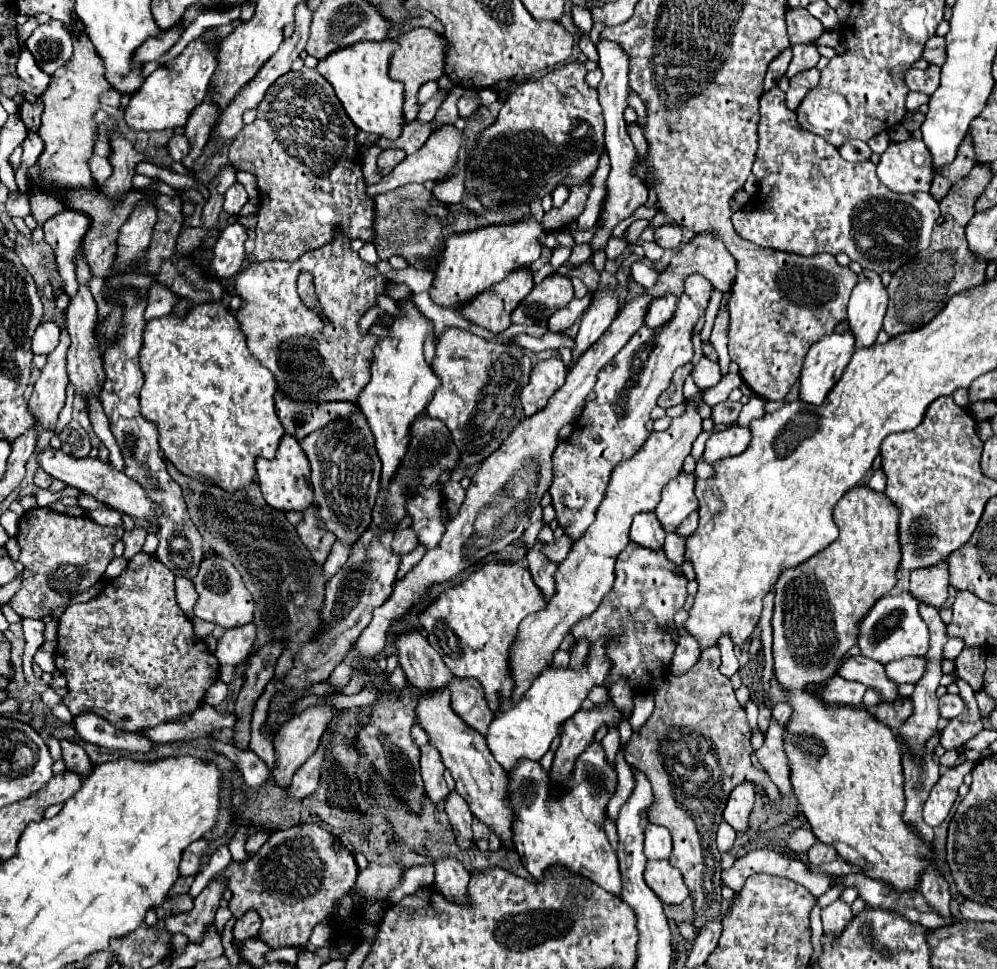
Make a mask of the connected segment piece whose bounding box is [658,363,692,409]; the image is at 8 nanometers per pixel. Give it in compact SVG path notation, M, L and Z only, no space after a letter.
M692 363L684 365L684 367L678 367L674 371L674 377L670 381L670 387L658 397L658 405L662 409L668 409L668 407L674 407L674 405L680 405L684 401L684 395L682 395L682 385L684 385L684 379L686 375L692 371Z

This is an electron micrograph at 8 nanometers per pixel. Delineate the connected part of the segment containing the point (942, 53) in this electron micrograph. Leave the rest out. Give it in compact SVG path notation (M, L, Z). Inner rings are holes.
M930 37L930 41L926 41L926 49L924 49L924 55L922 55L924 61L928 61L930 65L942 65L946 61L946 41L944 37Z

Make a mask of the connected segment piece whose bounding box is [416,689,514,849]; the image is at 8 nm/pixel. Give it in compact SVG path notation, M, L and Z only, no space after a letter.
M436 691L420 695L416 723L428 733L430 743L440 751L446 769L452 773L456 781L456 791L466 799L474 817L478 817L490 831L494 831L502 847L512 849L512 827L514 827L514 811L508 807L508 775L494 761L490 749L486 747L484 735L470 729L462 719L450 709L450 691Z

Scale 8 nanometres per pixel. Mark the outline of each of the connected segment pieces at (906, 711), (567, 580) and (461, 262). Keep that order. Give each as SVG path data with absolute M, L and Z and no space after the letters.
M910 699L898 701L898 703L880 703L874 707L868 707L868 711L882 723L886 723L890 729L898 729L902 725L902 721L906 721L906 717L910 715L912 703Z
M686 399L686 411L680 417L672 419L666 431L662 433L652 431L642 451L638 451L634 457L614 467L606 487L606 497L602 499L602 505L598 505L594 523L574 543L574 549L570 549L568 557L558 565L558 571L554 575L558 589L556 595L548 601L544 611L528 615L520 623L520 633L510 653L514 693L510 701L504 701L504 705L500 707L502 711L514 707L520 701L520 697L528 691L534 677L548 667L554 651L560 647L564 635L572 629L572 625L578 623L582 617L594 613L594 609L598 609L602 597L612 589L616 557L630 543L628 535L632 517L636 513L648 513L656 509L662 487L680 473L682 461L690 455L692 443L700 433L702 433L702 417L698 413L698 403L696 399Z
M586 183L582 187L572 187L570 197L564 203L564 207L552 209L550 213L546 213L542 225L530 217L530 219L514 223L514 225L490 225L490 227L476 229L476 231L446 237L442 261L438 263L438 267L434 271L434 281L428 291L430 299L440 307L458 309L458 307L466 305L468 301L472 301L472 297L476 297L476 295L484 293L486 289L490 289L492 285L504 281L514 269L532 265L540 257L538 237L552 229L568 227L572 221L576 221L580 217L580 213L584 211L590 189L592 189L590 183Z

